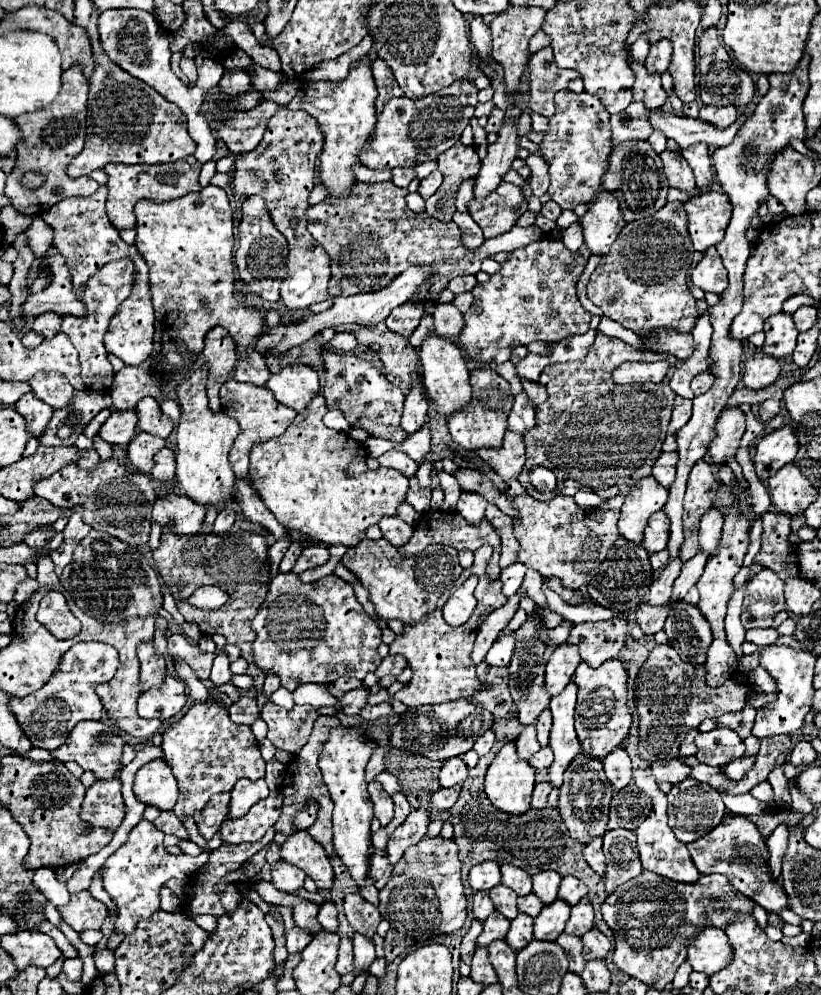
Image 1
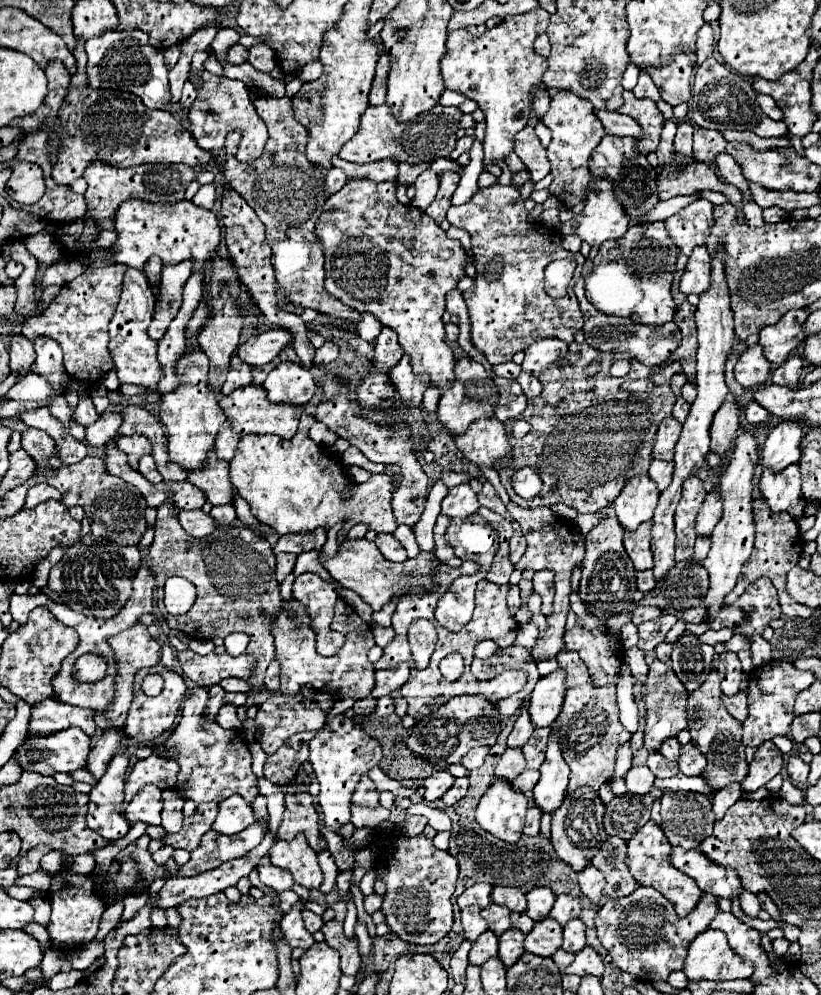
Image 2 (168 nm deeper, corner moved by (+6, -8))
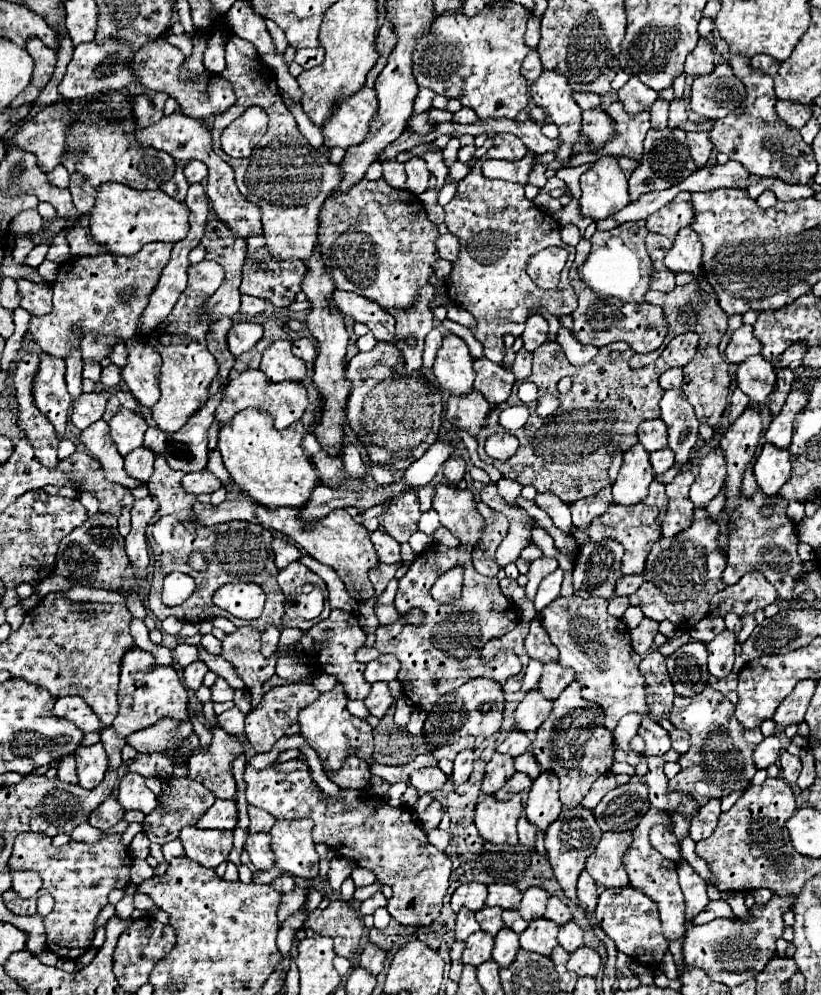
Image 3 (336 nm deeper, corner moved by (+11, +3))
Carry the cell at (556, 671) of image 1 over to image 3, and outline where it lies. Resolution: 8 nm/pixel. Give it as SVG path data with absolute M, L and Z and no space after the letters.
M537 689L529 691L515 711L515 727L523 733L537 731L541 727L541 723L549 717L551 707L553 707L553 703L539 697Z

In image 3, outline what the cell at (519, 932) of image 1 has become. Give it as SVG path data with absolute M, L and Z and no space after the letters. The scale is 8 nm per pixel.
M501 929L495 937L495 947L493 947L493 959L497 961L499 967L509 967L515 961L515 955L519 951L519 935L513 933L511 929Z

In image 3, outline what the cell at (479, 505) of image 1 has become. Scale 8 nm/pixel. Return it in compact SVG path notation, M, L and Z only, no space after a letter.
M449 457L445 461L445 465L443 465L443 473L445 473L449 483L459 483L463 479L463 475L465 475L465 467L467 465L465 465L463 457Z

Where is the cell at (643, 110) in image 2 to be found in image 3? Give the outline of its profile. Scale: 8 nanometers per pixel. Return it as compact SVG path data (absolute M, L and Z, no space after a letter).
M619 101L611 103L607 115L615 123L615 135L605 143L599 155L613 155L613 157L627 157L641 163L643 155L643 139L645 133L651 129L649 111L639 113L637 117L629 117Z

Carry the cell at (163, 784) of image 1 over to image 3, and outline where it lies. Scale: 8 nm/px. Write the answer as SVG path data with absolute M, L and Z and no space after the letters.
M127 773L117 789L117 801L123 809L137 809L149 815L157 807L157 797L147 789L145 779L137 773Z

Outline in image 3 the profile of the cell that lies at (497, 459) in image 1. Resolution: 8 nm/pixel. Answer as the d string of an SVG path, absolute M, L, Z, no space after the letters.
M475 389L461 397L457 395L447 397L447 405L445 405L447 421L457 429L469 431L471 435L477 435L479 429L485 427L487 413L489 413L489 403Z

